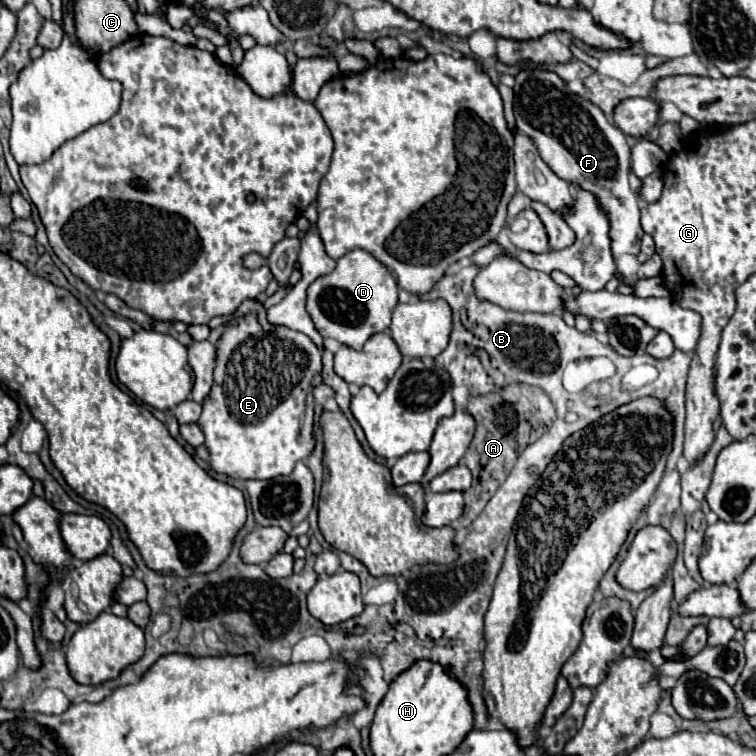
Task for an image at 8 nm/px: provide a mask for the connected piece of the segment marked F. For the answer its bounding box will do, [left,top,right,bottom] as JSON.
[513,70,643,258]

